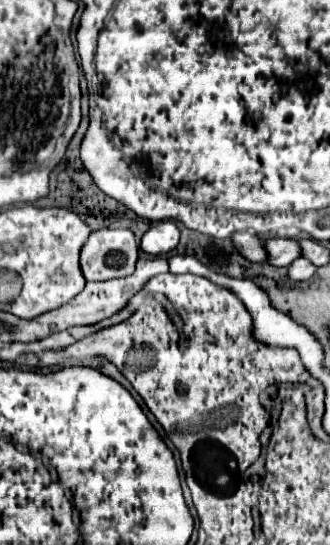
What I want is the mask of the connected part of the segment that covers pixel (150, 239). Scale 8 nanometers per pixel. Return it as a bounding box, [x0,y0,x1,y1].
[140,222,180,256]

